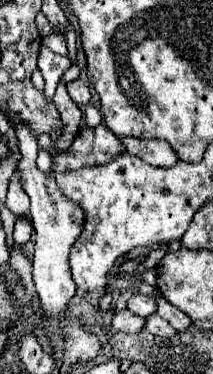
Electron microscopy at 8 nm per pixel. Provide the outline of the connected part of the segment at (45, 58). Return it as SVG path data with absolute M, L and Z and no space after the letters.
M46 47L40 49L38 69L42 71L42 75L44 75L44 79L46 79L46 89L44 89L44 93L46 93L48 97L54 95L54 89L56 89L60 77L64 75L64 71L66 71L70 65L72 65L70 57L56 55L56 53L52 53L52 51L46 49Z

